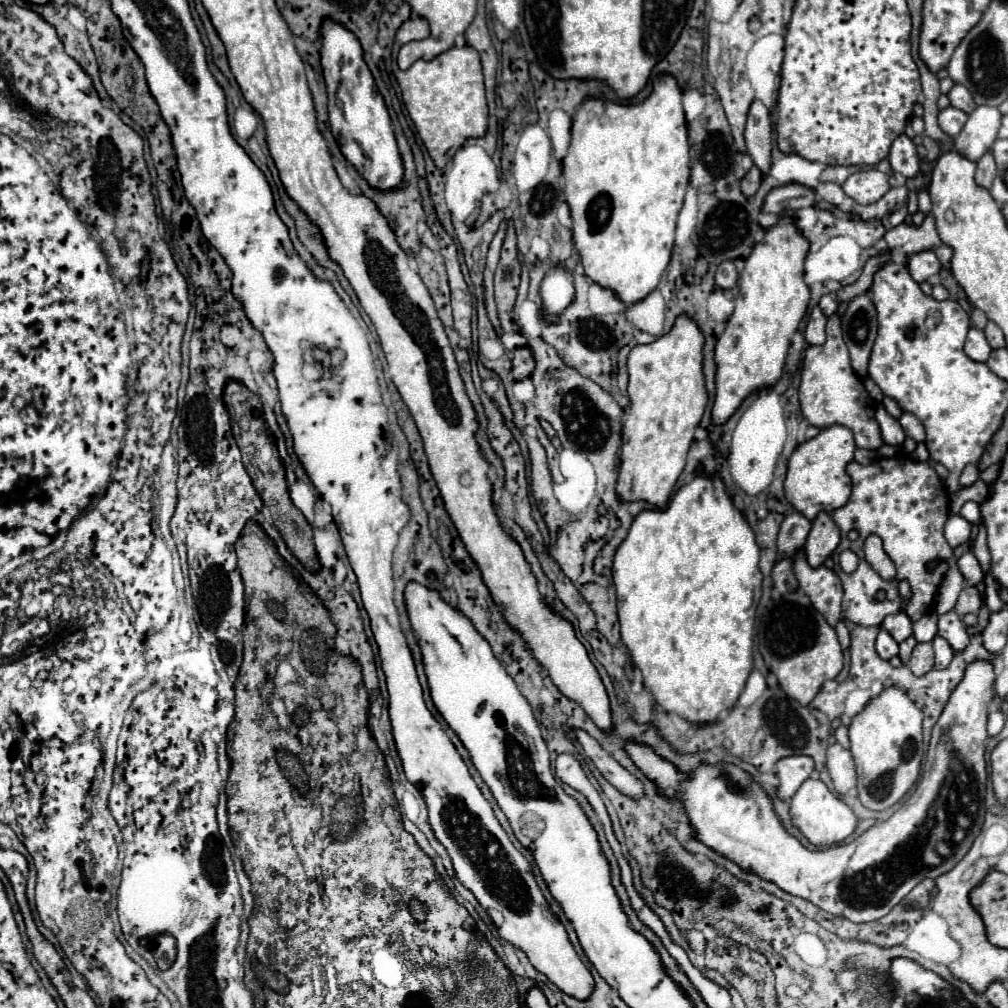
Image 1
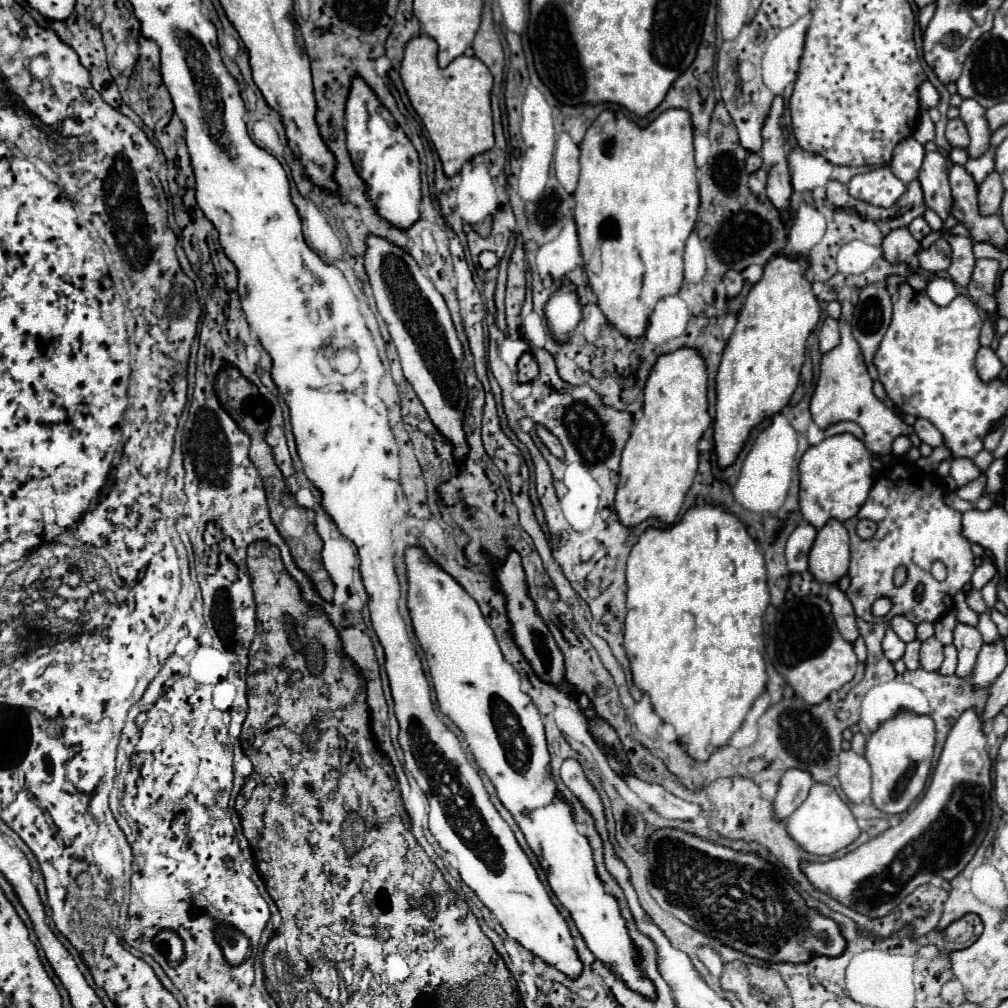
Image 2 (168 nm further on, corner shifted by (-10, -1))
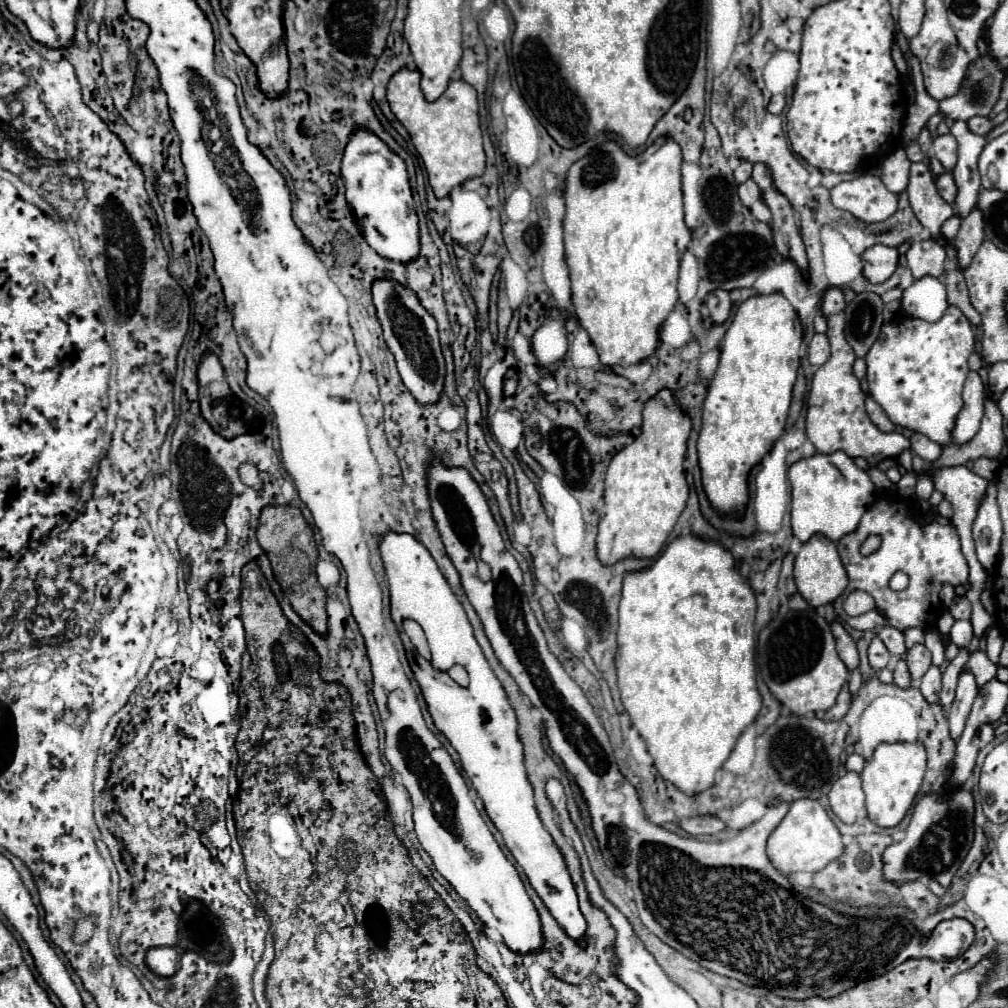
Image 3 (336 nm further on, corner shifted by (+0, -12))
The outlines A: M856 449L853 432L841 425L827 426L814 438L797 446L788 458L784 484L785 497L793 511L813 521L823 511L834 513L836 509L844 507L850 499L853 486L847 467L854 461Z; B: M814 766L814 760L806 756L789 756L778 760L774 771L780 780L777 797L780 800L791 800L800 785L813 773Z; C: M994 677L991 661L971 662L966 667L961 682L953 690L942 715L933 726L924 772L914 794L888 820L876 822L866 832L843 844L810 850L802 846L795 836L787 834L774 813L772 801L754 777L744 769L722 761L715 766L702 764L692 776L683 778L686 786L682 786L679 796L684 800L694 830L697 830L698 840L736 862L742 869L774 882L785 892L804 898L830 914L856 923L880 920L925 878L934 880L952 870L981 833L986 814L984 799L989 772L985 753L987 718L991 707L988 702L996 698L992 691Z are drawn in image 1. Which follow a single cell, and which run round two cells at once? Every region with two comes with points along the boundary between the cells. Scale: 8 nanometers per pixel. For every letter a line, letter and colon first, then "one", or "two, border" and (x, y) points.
A: one
B: one
C: one

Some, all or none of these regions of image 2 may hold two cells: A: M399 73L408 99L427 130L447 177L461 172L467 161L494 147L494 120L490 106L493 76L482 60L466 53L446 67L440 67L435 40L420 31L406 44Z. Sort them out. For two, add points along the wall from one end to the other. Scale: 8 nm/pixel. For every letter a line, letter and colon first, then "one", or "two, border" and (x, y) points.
A: one

